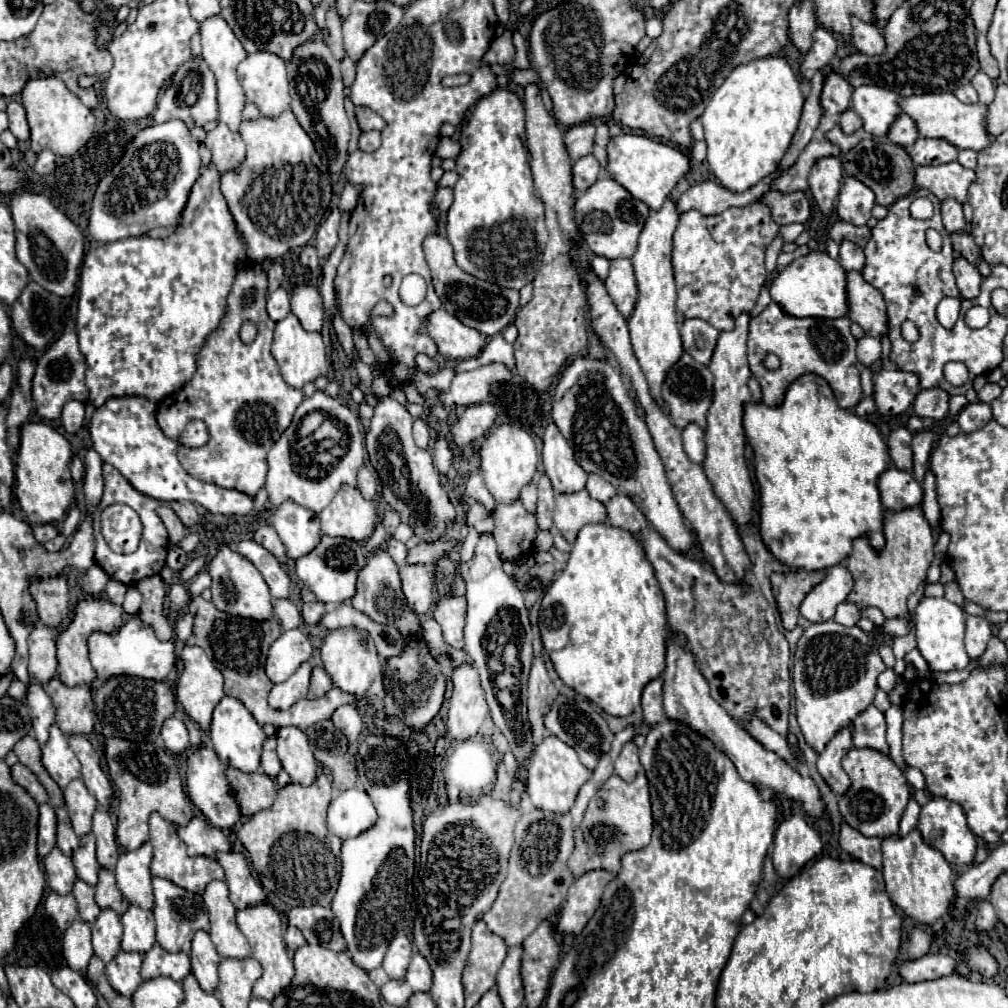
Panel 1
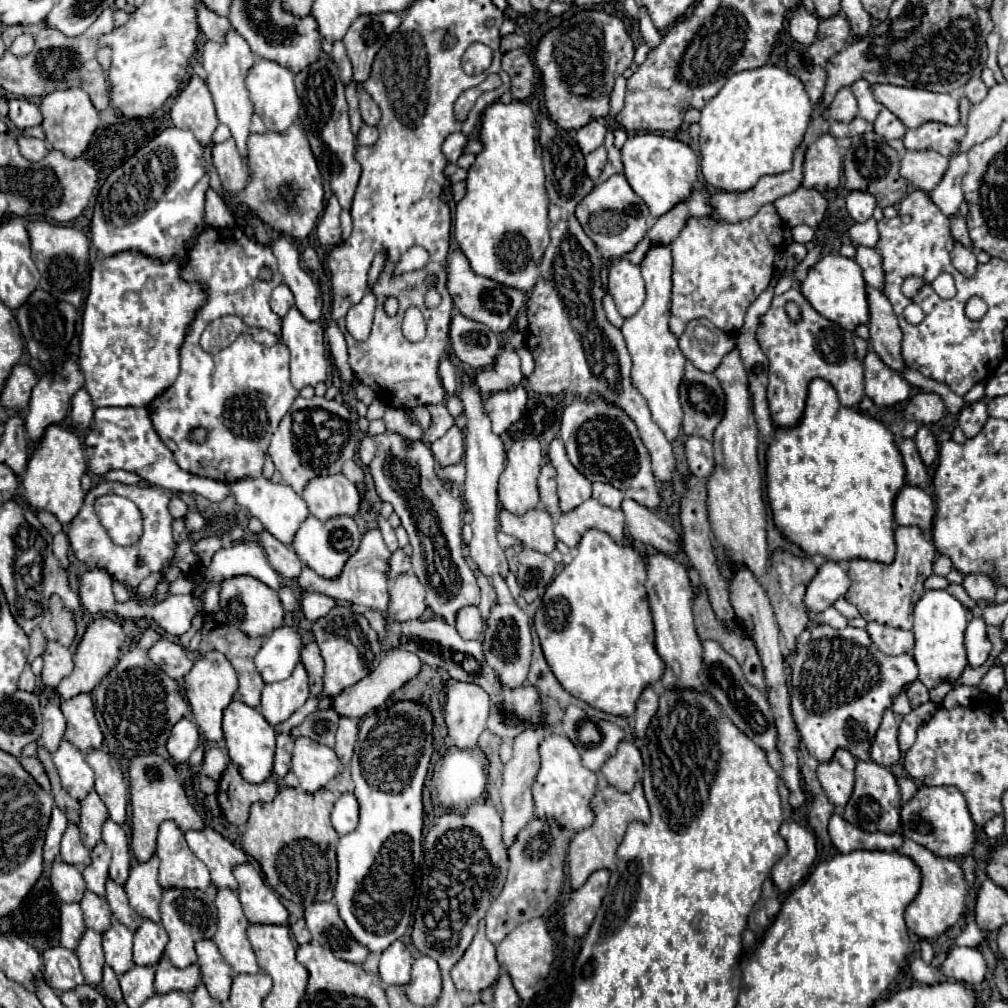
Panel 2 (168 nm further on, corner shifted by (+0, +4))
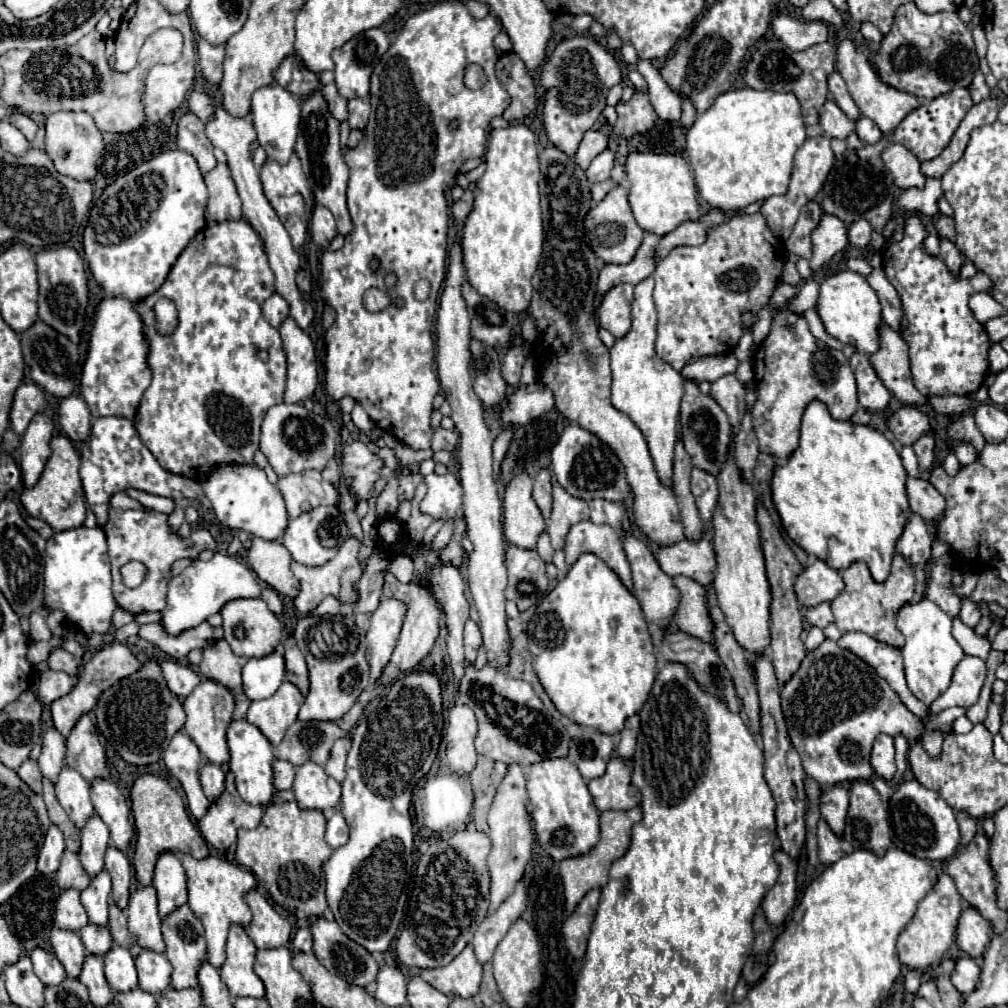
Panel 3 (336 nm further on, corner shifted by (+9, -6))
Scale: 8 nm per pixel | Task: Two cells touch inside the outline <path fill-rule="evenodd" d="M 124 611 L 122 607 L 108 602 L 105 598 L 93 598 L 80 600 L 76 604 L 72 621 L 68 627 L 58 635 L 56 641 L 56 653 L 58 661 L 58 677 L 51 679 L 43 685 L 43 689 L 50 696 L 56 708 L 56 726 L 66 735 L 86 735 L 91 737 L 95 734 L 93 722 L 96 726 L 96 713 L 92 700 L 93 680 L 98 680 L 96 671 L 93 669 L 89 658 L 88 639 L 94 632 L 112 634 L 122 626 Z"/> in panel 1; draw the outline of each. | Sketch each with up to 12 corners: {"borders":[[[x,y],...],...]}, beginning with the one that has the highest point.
{"borders":[[[105,598],[76,604],[56,641],[65,686],[93,686],[88,639],[122,626],[122,607]],[[43,685],[66,735],[95,734],[91,686]]]}

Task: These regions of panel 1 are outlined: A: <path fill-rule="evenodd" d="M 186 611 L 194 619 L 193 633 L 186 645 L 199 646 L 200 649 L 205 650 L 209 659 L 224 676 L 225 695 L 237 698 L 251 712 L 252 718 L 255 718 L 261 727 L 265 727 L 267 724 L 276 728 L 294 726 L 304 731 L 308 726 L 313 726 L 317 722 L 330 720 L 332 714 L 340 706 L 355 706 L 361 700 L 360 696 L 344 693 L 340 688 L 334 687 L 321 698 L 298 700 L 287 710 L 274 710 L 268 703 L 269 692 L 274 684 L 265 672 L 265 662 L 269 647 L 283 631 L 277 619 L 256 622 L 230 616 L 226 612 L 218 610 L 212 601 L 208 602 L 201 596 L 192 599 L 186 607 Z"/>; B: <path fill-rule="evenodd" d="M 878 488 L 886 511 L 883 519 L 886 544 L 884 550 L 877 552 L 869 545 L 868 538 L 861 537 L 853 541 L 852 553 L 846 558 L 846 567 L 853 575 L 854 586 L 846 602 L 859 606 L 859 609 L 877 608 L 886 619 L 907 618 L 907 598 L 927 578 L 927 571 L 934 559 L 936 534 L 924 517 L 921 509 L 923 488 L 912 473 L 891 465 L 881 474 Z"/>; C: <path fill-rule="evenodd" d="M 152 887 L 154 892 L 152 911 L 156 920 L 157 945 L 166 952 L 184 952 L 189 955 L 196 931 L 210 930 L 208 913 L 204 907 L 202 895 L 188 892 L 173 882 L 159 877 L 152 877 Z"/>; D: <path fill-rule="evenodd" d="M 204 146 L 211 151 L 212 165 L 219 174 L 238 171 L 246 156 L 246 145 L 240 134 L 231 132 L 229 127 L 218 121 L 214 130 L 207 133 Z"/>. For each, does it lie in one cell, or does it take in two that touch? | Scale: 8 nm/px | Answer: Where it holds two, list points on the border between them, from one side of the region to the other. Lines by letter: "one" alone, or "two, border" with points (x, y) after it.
A: one
B: two, border (920, 507), (917, 505), (898, 511), (886, 511)
C: one
D: one

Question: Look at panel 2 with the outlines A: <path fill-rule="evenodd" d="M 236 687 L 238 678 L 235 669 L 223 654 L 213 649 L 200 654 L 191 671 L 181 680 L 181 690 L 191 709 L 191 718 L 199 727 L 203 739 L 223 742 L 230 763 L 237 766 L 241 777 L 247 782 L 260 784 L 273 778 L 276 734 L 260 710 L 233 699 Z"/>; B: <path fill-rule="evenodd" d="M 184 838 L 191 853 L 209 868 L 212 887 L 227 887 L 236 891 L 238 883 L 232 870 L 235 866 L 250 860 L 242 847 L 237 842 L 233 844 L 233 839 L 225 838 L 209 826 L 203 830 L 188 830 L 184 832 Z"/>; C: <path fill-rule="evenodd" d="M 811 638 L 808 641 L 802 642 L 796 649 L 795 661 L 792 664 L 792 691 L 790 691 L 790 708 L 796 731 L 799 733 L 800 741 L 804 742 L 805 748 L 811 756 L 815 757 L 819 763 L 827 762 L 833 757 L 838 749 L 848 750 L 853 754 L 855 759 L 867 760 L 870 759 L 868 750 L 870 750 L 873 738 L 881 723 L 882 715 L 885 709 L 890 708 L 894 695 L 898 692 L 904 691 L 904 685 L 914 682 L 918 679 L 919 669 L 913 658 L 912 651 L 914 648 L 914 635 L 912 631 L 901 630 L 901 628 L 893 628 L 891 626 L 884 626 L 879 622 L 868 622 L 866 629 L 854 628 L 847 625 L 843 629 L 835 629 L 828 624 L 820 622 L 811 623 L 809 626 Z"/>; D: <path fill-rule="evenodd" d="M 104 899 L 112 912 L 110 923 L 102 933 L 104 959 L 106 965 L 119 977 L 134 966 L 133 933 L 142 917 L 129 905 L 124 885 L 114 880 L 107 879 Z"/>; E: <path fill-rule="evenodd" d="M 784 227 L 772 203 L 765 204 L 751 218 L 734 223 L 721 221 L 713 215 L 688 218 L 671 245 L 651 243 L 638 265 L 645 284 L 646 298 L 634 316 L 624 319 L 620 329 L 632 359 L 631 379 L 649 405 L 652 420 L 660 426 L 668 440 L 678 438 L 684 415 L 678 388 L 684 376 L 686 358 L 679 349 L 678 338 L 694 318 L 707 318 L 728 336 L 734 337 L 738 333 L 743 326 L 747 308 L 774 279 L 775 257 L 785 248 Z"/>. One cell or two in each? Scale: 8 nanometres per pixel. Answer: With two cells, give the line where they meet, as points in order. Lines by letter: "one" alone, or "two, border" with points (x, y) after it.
A: two, border (232, 698), (225, 706), (221, 716), (223, 741)
B: one
C: two, border (866, 628), (870, 639), (883, 652), (889, 655), (898, 655), (909, 650), (911, 651)
D: two, border (112, 917), (123, 924), (133, 931)
E: two, border (670, 245), (672, 286), (669, 328), (677, 338)

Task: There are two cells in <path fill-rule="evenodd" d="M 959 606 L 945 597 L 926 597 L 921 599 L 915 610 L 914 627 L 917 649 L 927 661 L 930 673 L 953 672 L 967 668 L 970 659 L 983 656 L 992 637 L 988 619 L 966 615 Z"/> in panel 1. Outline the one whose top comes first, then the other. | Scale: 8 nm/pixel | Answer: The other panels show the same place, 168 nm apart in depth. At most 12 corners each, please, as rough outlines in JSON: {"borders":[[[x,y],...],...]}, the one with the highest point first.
{"borders":[[[945,597],[915,610],[930,673],[963,670],[966,613]],[[966,615],[969,659],[983,656],[992,637],[988,619]]]}

